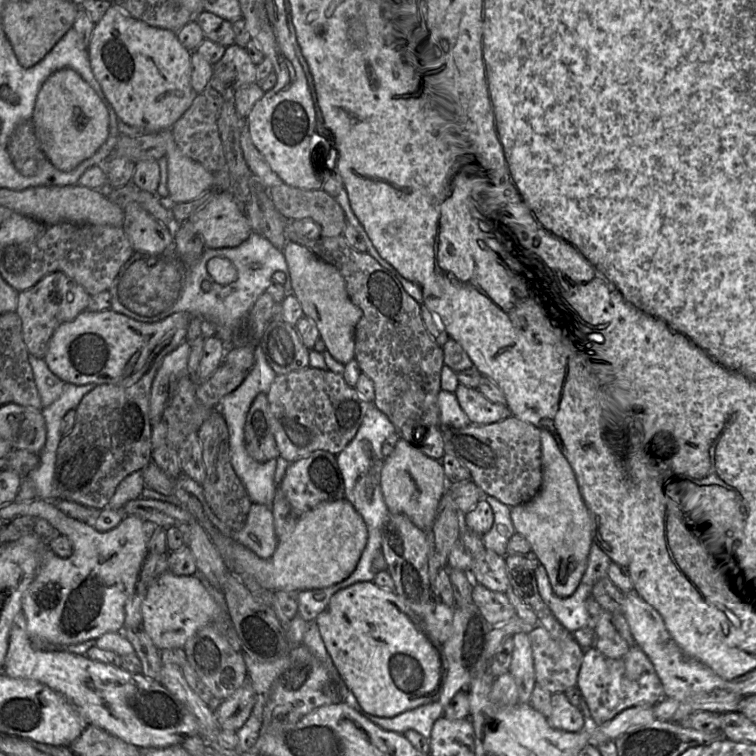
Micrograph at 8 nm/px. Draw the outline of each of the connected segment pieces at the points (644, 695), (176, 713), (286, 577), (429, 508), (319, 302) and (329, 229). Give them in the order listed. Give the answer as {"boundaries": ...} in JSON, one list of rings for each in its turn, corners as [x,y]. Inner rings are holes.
{"boundaries":[[[[637,644],[618,659],[606,657],[595,647],[584,651],[576,685],[588,707],[593,726],[612,720],[619,713],[635,706],[654,706],[664,699],[662,683],[654,666]]],[[[23,611],[13,620],[1,671],[12,678],[31,679],[50,687],[75,707],[86,726],[95,725],[139,748],[167,748],[181,744],[187,737],[200,735],[194,715],[159,681],[91,660],[86,655],[35,647]]],[[[345,498],[325,501],[298,517],[294,529],[286,539],[278,540],[273,555],[268,559],[258,557],[253,551],[227,537],[227,554],[222,554],[225,565],[234,575],[244,574],[255,579],[263,588],[270,591],[301,591],[327,588],[348,578],[360,560],[367,544],[367,527],[354,506]]],[[[400,438],[393,452],[384,460],[381,470],[381,490],[390,514],[404,514],[424,532],[435,520],[439,502],[446,492],[447,479],[441,460],[423,454],[405,439]]],[[[288,241],[283,254],[290,272],[292,293],[299,300],[304,316],[315,322],[326,350],[336,361],[346,365],[355,357],[355,328],[362,312],[349,298],[343,276],[336,267],[295,242]]],[[[282,183],[269,189],[275,209],[287,221],[310,219],[321,228],[322,238],[344,236],[346,217],[335,200],[322,189],[302,190]]]]}

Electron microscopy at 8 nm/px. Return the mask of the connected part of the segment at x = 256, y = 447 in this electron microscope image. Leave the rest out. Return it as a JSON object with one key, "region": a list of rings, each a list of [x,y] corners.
{"region":[[[260,393],[255,397],[247,413],[244,443],[248,454],[258,462],[266,462],[279,457],[266,393]]]}

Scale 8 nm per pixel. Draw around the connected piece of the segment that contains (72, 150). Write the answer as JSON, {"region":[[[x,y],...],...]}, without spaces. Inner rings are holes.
{"region":[[[73,69],[54,72],[37,96],[32,122],[46,158],[63,172],[72,171],[93,156],[109,134],[109,114],[94,89]]]}

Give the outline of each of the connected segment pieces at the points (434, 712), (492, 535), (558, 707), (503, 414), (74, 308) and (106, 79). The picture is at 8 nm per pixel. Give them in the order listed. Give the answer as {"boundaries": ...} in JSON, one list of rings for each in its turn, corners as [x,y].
{"boundaries":[[[[350,690],[347,691],[343,703],[348,704],[351,708],[382,729],[399,734],[403,734],[408,730],[414,730],[428,740],[431,736],[434,723],[443,716],[443,708],[438,701],[405,711],[391,718],[383,718],[366,713]]],[[[492,496],[484,497],[494,513],[491,529],[482,536],[484,546],[486,549],[506,557],[508,541],[516,532],[511,519],[510,507]]],[[[563,692],[551,695],[551,714],[548,721],[553,728],[572,733],[585,727],[582,713],[570,704]]],[[[459,383],[455,394],[471,423],[492,424],[503,421],[511,415],[507,406],[492,403],[475,388]]],[[[62,272],[50,273],[31,288],[19,292],[15,312],[21,320],[22,339],[28,353],[43,358],[57,327],[88,310],[90,298],[80,284]]],[[[115,4],[109,7],[103,18],[95,25],[88,55],[92,72],[119,121],[143,133],[155,134],[170,130],[197,95],[190,84],[192,53],[179,42],[177,34],[134,19]]]]}

